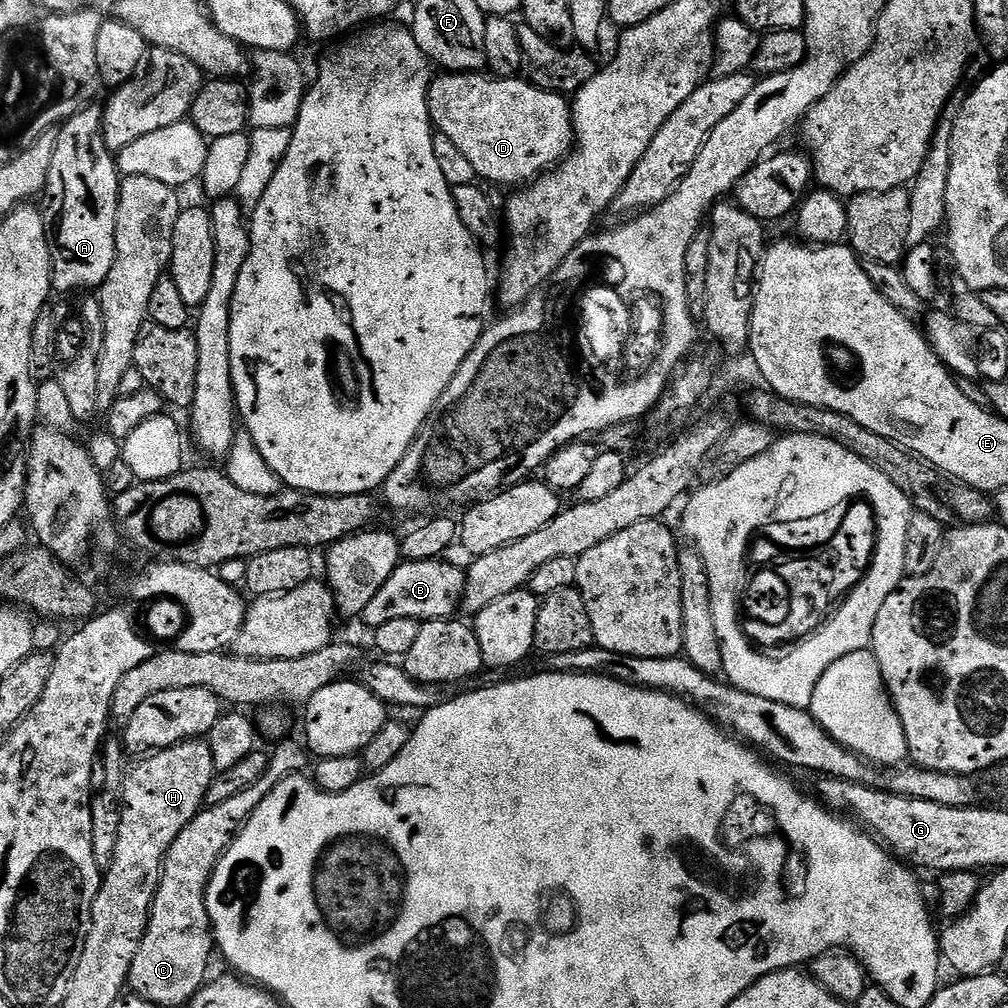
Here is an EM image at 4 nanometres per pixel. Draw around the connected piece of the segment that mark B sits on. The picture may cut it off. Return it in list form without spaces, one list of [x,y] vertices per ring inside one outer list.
[[[447,559],[427,560],[426,562],[414,562],[404,560],[386,578],[382,590],[370,598],[370,606],[366,606],[362,617],[363,623],[369,624],[369,629],[374,630],[378,626],[386,626],[386,622],[395,622],[398,618],[410,618],[411,620],[446,620],[457,615],[464,599],[465,569],[455,568],[447,564]]]

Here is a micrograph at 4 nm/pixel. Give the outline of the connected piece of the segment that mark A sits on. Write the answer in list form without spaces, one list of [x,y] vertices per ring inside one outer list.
[[[84,106],[65,120],[62,127],[55,133],[56,145],[54,146],[54,158],[50,162],[50,178],[45,186],[42,196],[48,199],[48,205],[43,205],[44,227],[48,229],[48,245],[50,246],[50,262],[52,263],[52,287],[59,292],[84,292],[87,288],[99,289],[106,282],[110,274],[110,266],[116,261],[116,219],[118,218],[118,198],[120,197],[121,174],[116,168],[116,156],[113,149],[106,146],[104,141],[104,114],[99,107]]]

